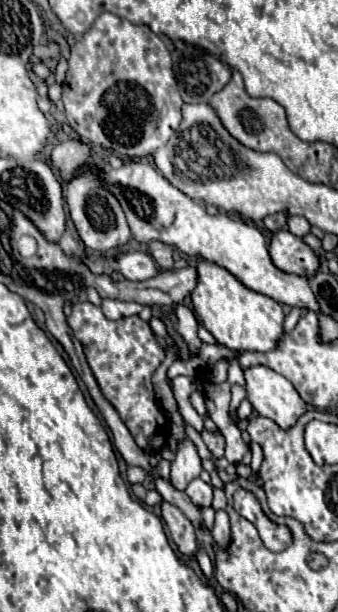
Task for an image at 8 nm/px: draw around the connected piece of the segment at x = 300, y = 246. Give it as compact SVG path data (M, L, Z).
M280 230L270 240L270 256L272 262L284 270L298 276L312 276L316 274L320 262L316 252L298 236L288 230Z

